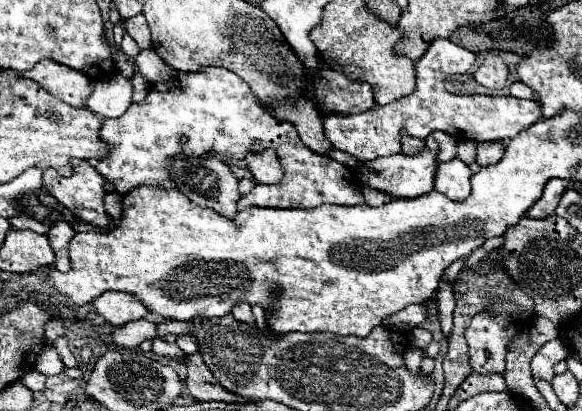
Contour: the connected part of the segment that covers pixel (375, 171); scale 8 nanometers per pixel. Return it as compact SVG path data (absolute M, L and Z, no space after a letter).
M428 137L428 147L424 151L420 151L418 155L390 155L390 157L378 157L370 163L362 163L356 169L356 173L360 175L360 181L370 187L376 189L380 193L392 195L392 197L402 197L402 199L414 199L420 197L424 193L430 193L434 189L434 173L436 173L436 153L438 153L438 143Z

